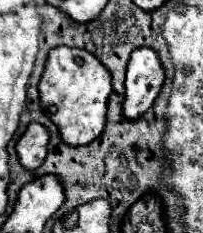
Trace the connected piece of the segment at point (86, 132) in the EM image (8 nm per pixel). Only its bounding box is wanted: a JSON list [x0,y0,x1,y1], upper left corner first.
[37,46,111,146]

